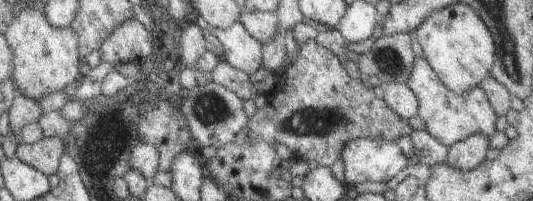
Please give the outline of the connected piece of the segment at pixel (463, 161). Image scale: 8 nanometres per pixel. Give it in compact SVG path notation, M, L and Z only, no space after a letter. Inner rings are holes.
M480 133L453 144L447 152L444 162L455 169L469 171L486 160L486 152L490 149L490 139Z

